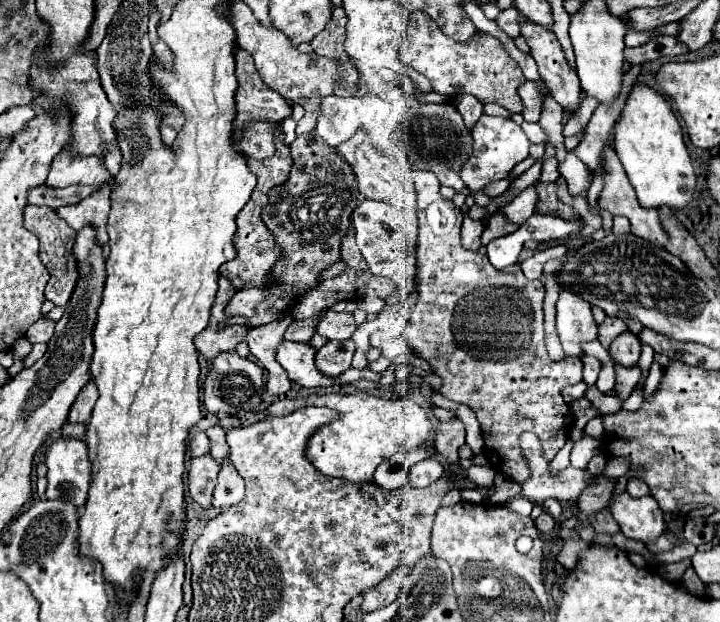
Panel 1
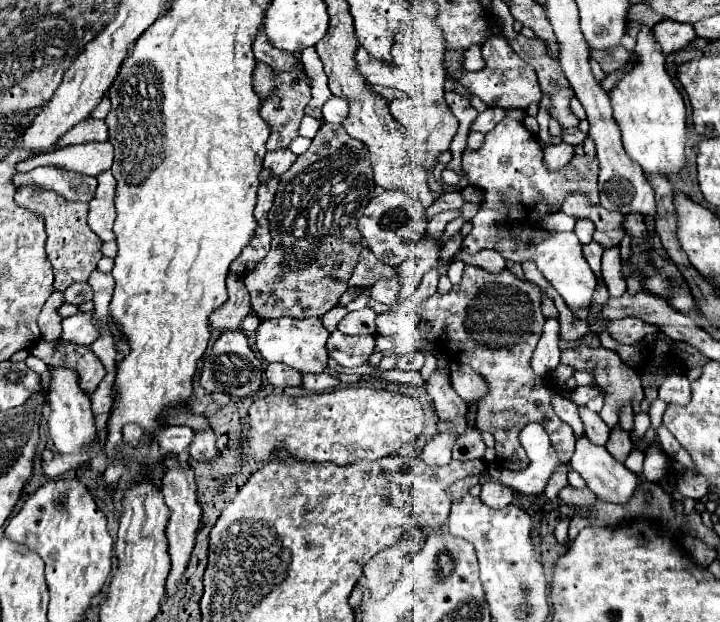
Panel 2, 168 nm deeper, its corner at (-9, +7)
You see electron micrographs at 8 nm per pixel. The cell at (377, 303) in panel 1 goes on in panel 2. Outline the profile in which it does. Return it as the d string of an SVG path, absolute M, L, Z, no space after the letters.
M394 276L392 280L378 280L372 288L370 288L370 294L374 300L382 302L382 304L396 304L396 294L400 290L400 284L398 284L398 276Z

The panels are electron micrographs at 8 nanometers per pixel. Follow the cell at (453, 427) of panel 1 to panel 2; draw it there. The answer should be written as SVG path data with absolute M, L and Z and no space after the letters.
M436 370L426 384L426 390L434 402L436 416L442 422L466 416L468 404L454 392L450 378L448 378L448 370Z

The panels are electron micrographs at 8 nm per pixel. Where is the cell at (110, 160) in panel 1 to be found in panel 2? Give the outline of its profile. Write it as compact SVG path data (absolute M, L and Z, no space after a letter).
M86 118L84 122L76 124L68 136L64 136L58 144L60 146L66 146L66 144L82 144L82 142L106 142L108 140L108 130L106 130L106 124L102 120L96 120L96 118Z

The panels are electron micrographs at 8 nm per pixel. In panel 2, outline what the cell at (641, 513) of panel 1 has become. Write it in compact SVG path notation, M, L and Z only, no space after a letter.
M580 438L576 440L576 450L574 456L570 460L572 470L576 470L588 484L588 488L604 502L612 502L612 504L622 504L626 506L634 494L634 490L638 488L638 476L634 472L630 472L624 464L616 462L608 450L604 446L596 446L592 444L588 438Z

